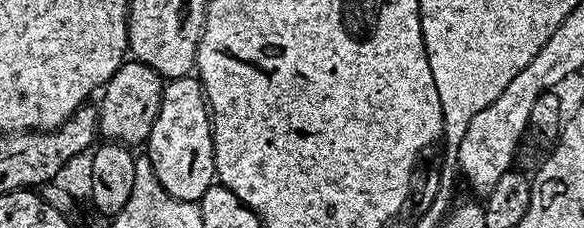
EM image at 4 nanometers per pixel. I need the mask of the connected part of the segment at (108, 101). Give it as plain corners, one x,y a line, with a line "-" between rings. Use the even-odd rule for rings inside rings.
132,58
126,59
124,64
115,70
115,74
103,86
105,97
99,103
97,127
100,135
106,141
134,146
144,145
151,134
151,126
159,114
161,95
166,81
151,66

